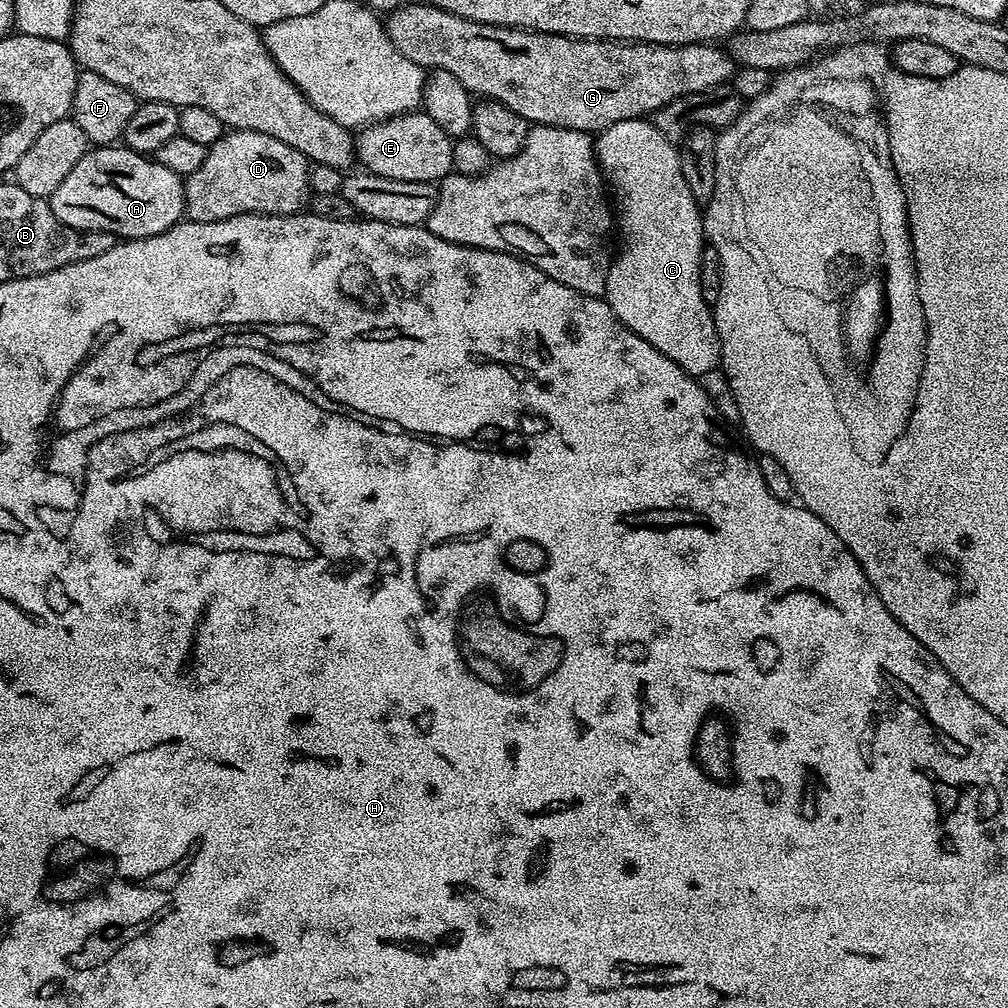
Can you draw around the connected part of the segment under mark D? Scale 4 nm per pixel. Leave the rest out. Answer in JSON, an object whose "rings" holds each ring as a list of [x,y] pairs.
{"rings":[[[229,131],[220,137],[217,144],[208,148],[202,166],[198,166],[198,170],[184,180],[184,211],[187,219],[218,222],[247,212],[262,212],[265,216],[295,216],[303,209],[300,207],[303,204],[305,207],[310,200],[308,168],[310,161],[286,142],[278,142],[278,138],[270,138],[261,132]]]}

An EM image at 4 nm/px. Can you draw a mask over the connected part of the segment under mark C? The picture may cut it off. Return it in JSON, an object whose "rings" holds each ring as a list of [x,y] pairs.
{"rings":[[[641,118],[605,128],[594,147],[600,171],[610,185],[618,209],[618,251],[606,278],[603,299],[631,332],[650,342],[654,350],[670,358],[683,372],[697,378],[705,376],[720,363],[720,336],[716,333],[713,309],[702,298],[699,285],[700,259],[706,245],[702,208],[682,176],[677,145],[671,144],[656,129],[655,123]]]}

